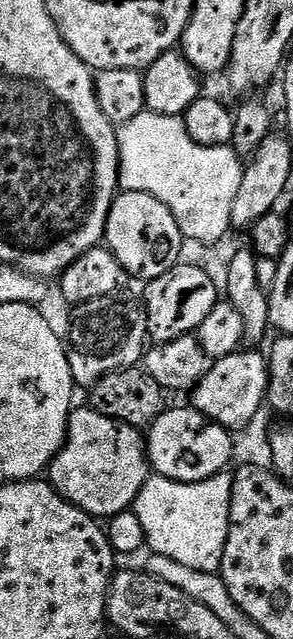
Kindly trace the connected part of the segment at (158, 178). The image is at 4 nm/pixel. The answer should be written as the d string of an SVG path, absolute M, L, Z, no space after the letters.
M145 111L142 115L132 118L132 122L121 125L118 128L118 148L122 151L122 170L120 173L120 184L127 192L143 192L144 194L152 194L152 198L156 198L160 202L164 202L164 206L168 206L168 210L172 210L172 214L176 218L176 222L180 226L183 237L187 241L195 240L198 244L214 244L217 240L222 240L226 236L226 231L231 231L232 225L232 204L236 202L236 192L240 190L242 175L244 173L244 164L233 147L228 148L209 148L208 146L200 146L189 136L189 130L186 128L185 119L182 116L161 116L152 111Z

